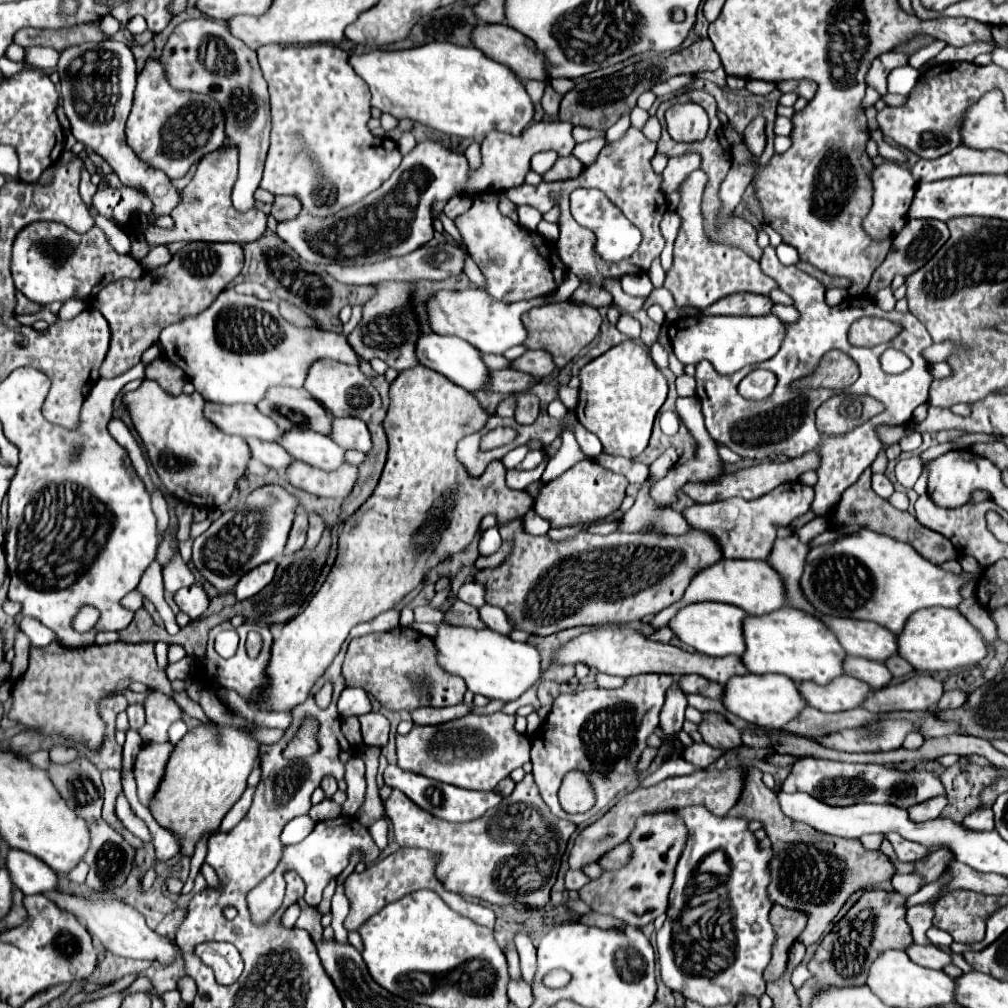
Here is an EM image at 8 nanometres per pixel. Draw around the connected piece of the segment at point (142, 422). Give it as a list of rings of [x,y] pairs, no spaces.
[[[147,379],[137,391],[123,395],[123,405],[127,407],[133,427],[137,429],[147,457],[165,489],[183,503],[219,507],[227,503],[231,493],[237,489],[237,479],[245,475],[245,465],[251,455],[241,437],[225,435],[203,417],[203,403],[205,399],[197,391],[173,397]]]

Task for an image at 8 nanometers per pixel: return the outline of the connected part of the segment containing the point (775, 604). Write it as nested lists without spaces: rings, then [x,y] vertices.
[[[719,559],[717,563],[701,569],[699,573],[693,575],[693,579],[689,581],[689,587],[683,595],[681,601],[677,601],[673,607],[667,607],[665,611],[657,613],[651,619],[651,627],[653,629],[661,629],[663,625],[667,625],[669,617],[689,605],[689,603],[697,603],[697,601],[721,601],[721,603],[729,603],[729,605],[737,605],[741,607],[747,615],[765,615],[771,613],[775,609],[781,609],[787,605],[785,599],[785,589],[781,583],[781,577],[769,567],[767,561],[741,561],[741,559]]]

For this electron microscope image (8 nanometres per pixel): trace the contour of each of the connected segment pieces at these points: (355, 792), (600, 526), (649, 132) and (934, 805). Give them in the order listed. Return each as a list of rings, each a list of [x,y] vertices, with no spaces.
[[[355,755],[345,765],[345,781],[347,781],[347,801],[343,803],[343,813],[355,815],[355,811],[365,801],[365,763]]]
[[[599,521],[591,527],[587,527],[587,533],[599,533],[599,535],[607,535],[619,529],[619,521]]]
[[[649,117],[649,121],[647,121],[647,123],[645,123],[645,127],[643,127],[643,133],[645,133],[645,137],[647,137],[647,139],[651,139],[651,141],[657,141],[657,139],[659,139],[661,125],[659,125],[657,117]]]
[[[941,795],[941,797],[933,797],[933,799],[927,799],[923,803],[917,803],[913,807],[909,807],[909,819],[915,821],[915,823],[921,823],[921,821],[929,821],[929,819],[935,819],[941,815],[943,807],[947,805],[947,799]]]

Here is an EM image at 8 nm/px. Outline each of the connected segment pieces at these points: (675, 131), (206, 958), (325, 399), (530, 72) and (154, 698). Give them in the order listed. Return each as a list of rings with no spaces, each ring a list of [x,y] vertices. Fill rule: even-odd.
[[[673,105],[665,113],[667,119],[667,131],[671,139],[676,142],[691,143],[703,140],[709,129],[709,118],[706,111],[695,105]]]
[[[205,941],[195,947],[195,955],[215,971],[215,979],[221,985],[231,985],[243,971],[241,955],[231,943]]]
[[[319,359],[315,361],[305,379],[305,389],[317,399],[327,411],[331,411],[337,417],[359,417],[363,421],[369,421],[373,411],[381,407],[381,397],[377,389],[371,385],[371,381],[359,371],[355,365],[345,365],[333,359]]]
[[[477,25],[471,35],[473,47],[483,51],[489,59],[509,67],[521,81],[545,81],[545,59],[535,43],[509,25]]]
[[[153,691],[147,695],[143,707],[147,713],[145,725],[139,729],[143,743],[165,743],[165,741],[169,741],[167,731],[169,731],[171,723],[181,719],[181,709],[177,707],[177,703],[173,703],[173,699],[169,695]]]

